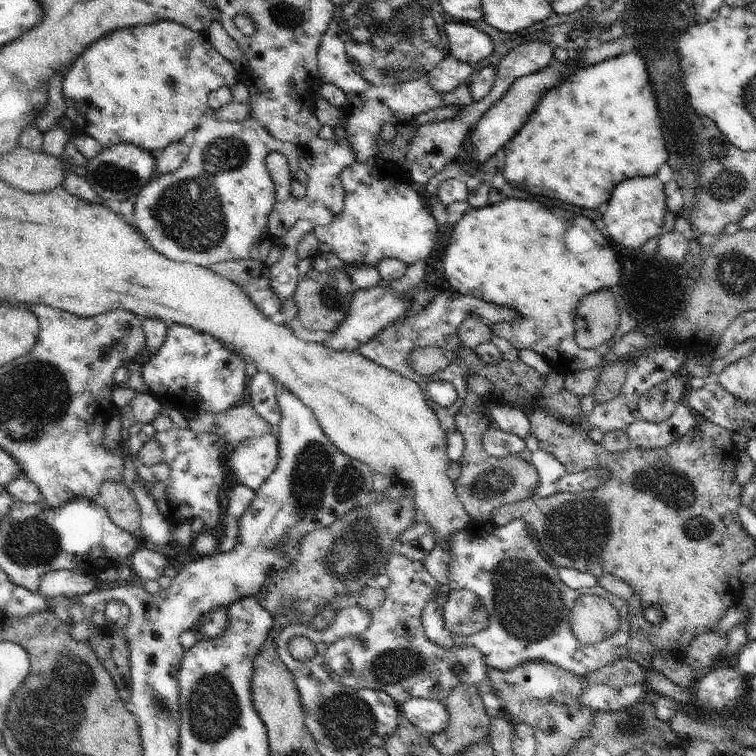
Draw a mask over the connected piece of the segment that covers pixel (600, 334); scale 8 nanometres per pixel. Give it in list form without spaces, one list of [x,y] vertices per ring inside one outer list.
[[[598,291],[580,301],[575,316],[575,341],[582,349],[601,347],[614,336],[620,313],[612,292]]]

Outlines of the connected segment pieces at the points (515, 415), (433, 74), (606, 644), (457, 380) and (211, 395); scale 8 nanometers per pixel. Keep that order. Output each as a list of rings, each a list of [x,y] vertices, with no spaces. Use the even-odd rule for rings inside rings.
[[[489,402],[488,410],[493,425],[502,429],[504,432],[516,435],[526,440],[530,434],[533,434],[531,422],[529,421],[529,411],[521,411],[514,406],[498,405]]]
[[[450,54],[427,73],[432,88],[441,95],[456,90],[461,84],[468,83],[473,74],[470,63],[459,61]]]
[[[514,519],[510,521],[507,525],[496,526],[492,520],[484,521],[484,522],[475,522],[473,525],[470,525],[464,531],[460,531],[458,534],[455,534],[448,543],[438,543],[433,549],[430,554],[426,555],[426,558],[421,562],[424,565],[424,568],[432,575],[434,578],[439,582],[439,589],[435,594],[435,597],[432,600],[429,600],[424,607],[422,613],[422,622],[425,628],[426,636],[429,638],[430,641],[434,641],[437,645],[441,647],[468,647],[474,646],[479,651],[481,651],[483,658],[487,665],[492,669],[498,669],[501,671],[507,671],[513,669],[516,665],[521,665],[526,661],[548,661],[558,665],[560,668],[567,670],[568,672],[574,673],[579,675],[580,677],[588,676],[590,673],[599,671],[601,668],[604,668],[607,664],[614,662],[616,659],[627,656],[627,644],[629,641],[629,630],[630,630],[630,623],[627,619],[628,614],[628,605],[627,601],[618,598],[615,594],[608,592],[604,589],[602,592],[599,586],[592,588],[588,592],[596,595],[600,595],[602,597],[606,597],[610,602],[614,605],[614,608],[618,611],[619,614],[619,627],[616,632],[610,636],[609,639],[603,640],[602,642],[596,643],[595,645],[582,645],[581,642],[574,636],[572,632],[569,620],[571,615],[572,607],[575,605],[576,599],[580,595],[584,595],[587,593],[585,590],[575,590],[571,589],[569,586],[566,586],[559,577],[557,566],[554,566],[552,562],[550,562],[542,550],[534,543],[534,540],[530,537],[528,533],[529,524],[522,520],[522,519]],[[456,589],[468,589],[474,591],[478,596],[480,602],[483,604],[483,607],[487,610],[489,614],[489,621],[490,624],[480,633],[476,633],[471,637],[465,637],[464,635],[455,635],[450,634],[446,627],[444,626],[444,605],[447,601],[447,596],[449,592],[452,592]]]
[[[437,293],[432,296],[432,300],[422,312],[404,316],[404,318],[398,319],[398,322],[388,325],[378,336],[375,336],[372,340],[363,344],[359,348],[359,352],[366,358],[377,362],[380,366],[414,380],[414,382],[420,385],[422,390],[428,390],[430,384],[434,382],[450,382],[457,392],[456,402],[450,406],[450,412],[456,416],[468,392],[468,377],[465,362],[462,359],[456,359],[454,362],[450,362],[446,368],[438,370],[438,372],[434,374],[423,375],[417,373],[408,365],[408,356],[410,356],[410,352],[412,352],[417,345],[422,347],[437,345],[445,349],[456,350],[461,344],[461,340],[457,333],[458,327],[470,314],[480,316],[480,318],[483,318],[488,324],[495,324],[500,320],[514,320],[516,317],[519,317],[513,309],[509,309],[507,306],[487,303],[486,301],[474,297],[470,298],[468,295],[456,294],[456,296],[452,296],[451,298],[450,296]]]
[[[169,324],[168,327],[164,344],[143,366],[141,372],[147,391],[152,393],[162,405],[169,405],[178,410],[180,414],[193,411],[217,415],[242,403],[243,394],[248,385],[248,378],[245,375],[247,362],[243,357],[234,351],[229,351],[210,334],[200,333],[193,328],[179,324]]]

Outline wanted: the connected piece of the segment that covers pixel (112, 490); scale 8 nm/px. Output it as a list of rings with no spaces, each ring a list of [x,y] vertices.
[[[104,481],[99,488],[99,500],[116,526],[129,533],[140,534],[140,505],[123,481]]]

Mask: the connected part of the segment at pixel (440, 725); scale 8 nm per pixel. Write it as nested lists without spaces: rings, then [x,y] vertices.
[[[412,697],[400,708],[404,716],[427,736],[439,735],[449,727],[448,709],[436,699]]]

